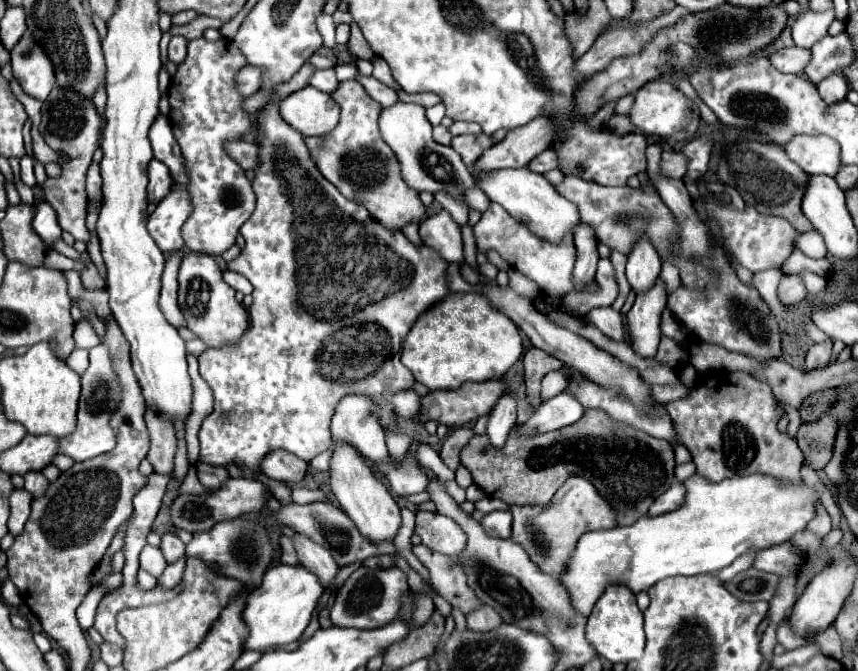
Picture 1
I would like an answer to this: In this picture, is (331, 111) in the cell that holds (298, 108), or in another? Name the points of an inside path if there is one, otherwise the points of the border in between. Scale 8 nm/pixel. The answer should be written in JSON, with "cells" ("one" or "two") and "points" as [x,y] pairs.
{"cells":"one","points":[[316,109]]}

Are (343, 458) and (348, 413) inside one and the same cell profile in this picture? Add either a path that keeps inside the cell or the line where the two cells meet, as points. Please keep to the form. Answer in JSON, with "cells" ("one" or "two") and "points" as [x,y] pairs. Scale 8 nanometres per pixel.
{"cells":"two","points":[[333,450],[341,444],[350,445],[364,461],[367,461],[367,464],[372,466]]}

